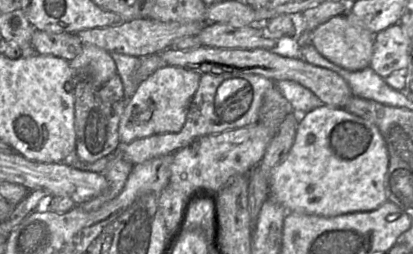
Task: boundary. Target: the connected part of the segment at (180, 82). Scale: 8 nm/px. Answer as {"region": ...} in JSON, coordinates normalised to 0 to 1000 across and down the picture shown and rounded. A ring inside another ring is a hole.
{"region":[[[400,256],[339,327],[295,441],[286,504],[291,559],[312,567],[378,528],[433,520],[448,488],[484,299],[438,264]]]}

